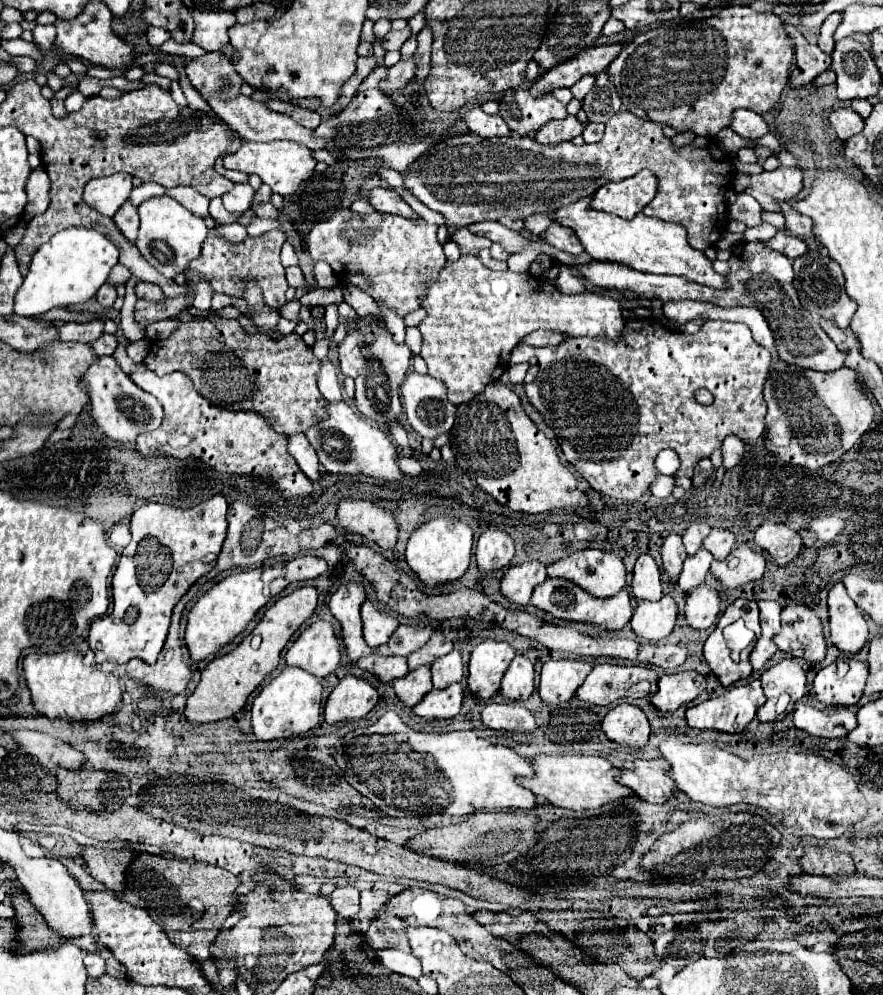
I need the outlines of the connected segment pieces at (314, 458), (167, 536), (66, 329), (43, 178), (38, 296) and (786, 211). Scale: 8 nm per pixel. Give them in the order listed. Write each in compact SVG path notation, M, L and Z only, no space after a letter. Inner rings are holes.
M306 435L288 437L288 451L296 459L296 463L300 465L300 469L304 471L304 475L310 481L318 481L320 479L320 473L322 473L320 461L318 461L318 455L316 455L314 447L306 439Z
M216 495L192 509L174 509L160 503L146 503L132 515L132 541L124 549L112 579L112 613L96 619L88 635L96 663L128 663L134 657L148 665L156 663L168 635L174 605L202 575L212 571L216 565L216 557L228 527L226 511L228 503L224 495ZM128 607L138 609L138 619L134 623L124 621Z
M90 321L90 323L66 323L60 327L60 341L82 341L82 343L94 343L102 335L104 323Z
M44 167L34 169L26 181L28 205L24 209L24 219L32 219L34 215L38 215L36 211L48 209L48 201L50 201L48 189L50 189L50 181L48 181L48 173L44 171Z
M86 227L64 229L34 253L30 271L14 297L14 313L20 317L38 317L54 307L84 305L106 283L116 263L118 249L102 233Z
M782 203L782 215L786 217L786 225L788 231L800 239L804 239L806 235L812 235L812 219L800 215L798 211L794 211L788 203Z

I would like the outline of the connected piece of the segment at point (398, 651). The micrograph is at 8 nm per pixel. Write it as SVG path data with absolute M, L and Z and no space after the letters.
M400 625L390 641L382 647L378 647L378 655L400 655L400 657L408 657L410 653L414 653L416 649L420 649L432 635L430 627L410 627L410 625Z

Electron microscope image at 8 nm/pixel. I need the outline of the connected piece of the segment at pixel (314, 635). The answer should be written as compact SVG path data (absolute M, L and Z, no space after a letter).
M326 621L312 623L286 653L286 665L300 667L318 679L332 675L338 663L338 639L332 625Z

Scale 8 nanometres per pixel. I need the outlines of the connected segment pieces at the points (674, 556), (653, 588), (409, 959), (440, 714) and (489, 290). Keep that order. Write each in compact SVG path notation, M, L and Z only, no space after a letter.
M674 533L668 535L662 545L662 567L672 581L678 581L684 557L686 557L686 551L682 545L682 537L674 535Z
M648 553L640 555L636 561L632 577L632 595L638 601L658 601L662 595L660 569Z
M384 949L384 951L378 951L378 961L384 967L388 967L390 971L400 973L400 975L408 975L412 979L420 979L420 975L422 975L420 961L412 953L404 953L400 949Z
M458 683L450 685L448 689L432 689L420 705L412 709L414 715L422 719L454 719L462 707L462 687Z
M462 255L454 263L446 263L440 271L438 279L426 287L426 299L422 307L428 311L428 317L420 323L420 333L424 339L422 359L428 365L432 377L440 379L448 387L448 399L456 405L470 401L478 395L488 383L498 381L500 375L508 369L510 351L532 331L548 329L564 333L566 337L598 337L618 341L624 328L622 309L618 301L598 293L582 293L582 295L564 295L554 283L540 281L530 273L512 273L512 271L492 271L482 265L482 261L474 255Z

